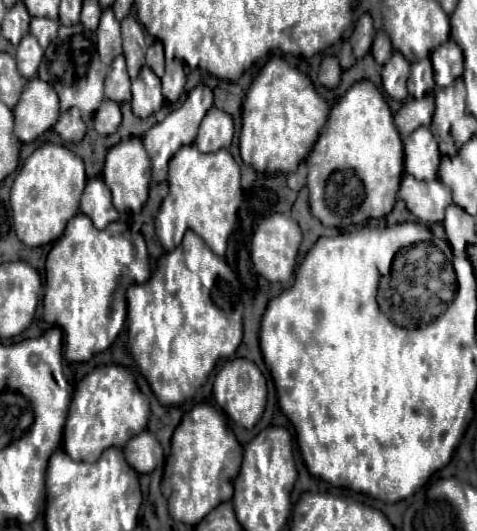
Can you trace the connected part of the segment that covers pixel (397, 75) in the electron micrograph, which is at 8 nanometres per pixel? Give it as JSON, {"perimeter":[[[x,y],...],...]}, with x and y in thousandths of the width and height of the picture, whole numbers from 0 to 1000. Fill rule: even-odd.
{"perimeter":[[[824,100],[824,107],[803,122],[799,149],[803,149],[803,168],[807,175],[828,186],[828,190],[849,190],[853,186],[853,145],[857,145],[857,119],[841,100]]]}

